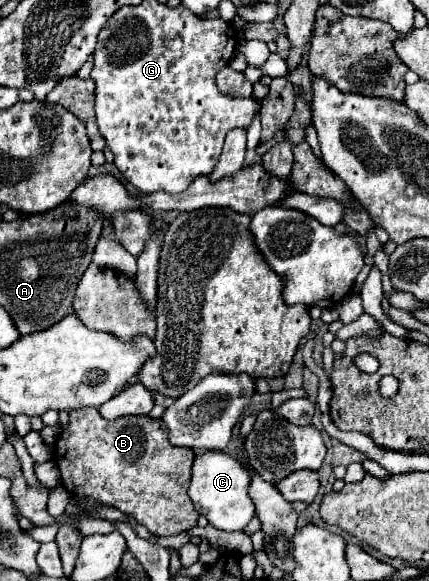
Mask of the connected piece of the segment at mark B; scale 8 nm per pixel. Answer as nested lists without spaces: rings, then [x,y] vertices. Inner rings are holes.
[[[80,408],[70,412],[70,426],[62,430],[54,444],[54,464],[60,470],[62,484],[76,498],[90,498],[98,504],[112,506],[126,516],[134,516],[152,536],[176,536],[196,526],[198,512],[188,496],[188,476],[192,474],[194,452],[168,444],[164,424],[150,416],[122,416],[120,420],[104,420],[96,408]]]

